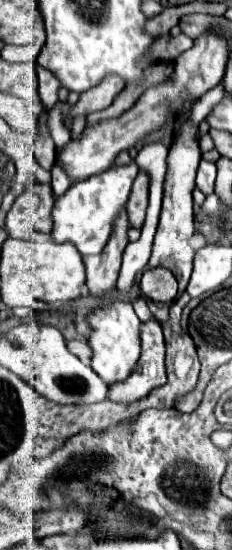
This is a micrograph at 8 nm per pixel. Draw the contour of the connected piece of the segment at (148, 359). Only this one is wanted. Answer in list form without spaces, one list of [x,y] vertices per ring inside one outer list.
[[[156,317],[148,319],[140,327],[140,359],[134,367],[134,371],[118,383],[112,383],[108,387],[108,399],[120,401],[120,403],[132,403],[148,395],[154,387],[160,387],[166,383],[166,371],[164,371],[164,335],[160,321]]]

